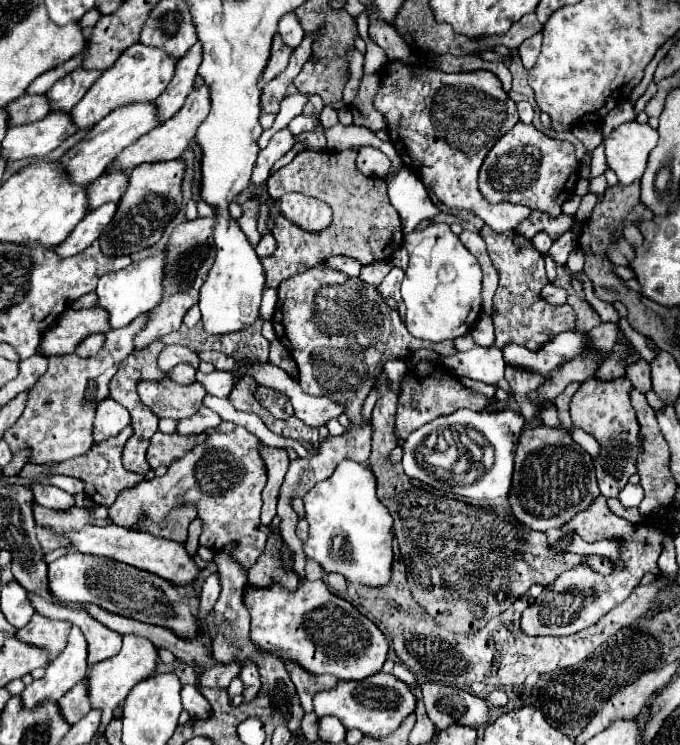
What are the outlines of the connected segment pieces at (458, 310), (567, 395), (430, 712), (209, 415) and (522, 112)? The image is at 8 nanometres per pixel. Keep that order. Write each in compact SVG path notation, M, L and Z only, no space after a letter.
M431 223L421 231L405 235L409 267L401 283L407 307L405 327L415 339L439 343L471 331L481 315L481 267L445 223Z
M569 383L569 385L565 387L565 391L563 391L563 393L559 393L559 395L555 397L557 411L559 411L559 419L561 419L561 423L563 423L565 427L571 427L571 417L569 417L569 401L571 401L571 397L575 395L575 391L577 391L577 383Z
M423 683L423 703L427 707L427 717L437 729L447 729L451 723L479 727L489 721L487 701L439 683Z
M203 405L203 407L199 409L199 413L197 413L197 415L189 417L189 419L179 421L179 429L177 429L177 433L183 433L183 435L205 433L207 429L217 427L221 421L223 421L223 419L221 419L215 411L211 411L209 407L205 407L205 405Z
M521 101L517 103L517 112L519 114L519 120L530 124L534 118L534 109L532 105L527 101Z

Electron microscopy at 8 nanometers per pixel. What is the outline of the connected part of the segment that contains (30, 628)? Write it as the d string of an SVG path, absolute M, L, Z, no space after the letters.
M35 613L29 625L19 629L15 637L27 645L37 645L39 649L49 651L47 661L53 661L65 649L69 631L71 631L71 625L67 621L51 621Z

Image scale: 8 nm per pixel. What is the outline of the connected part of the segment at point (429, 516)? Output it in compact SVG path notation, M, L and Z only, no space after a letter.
M381 373L375 381L379 397L371 415L373 445L369 463L377 479L377 497L395 519L395 537L401 547L401 559L407 567L413 597L443 629L465 635L475 633L485 627L489 619L509 609L515 599L525 597L531 585L549 585L563 571L583 563L583 557L573 553L551 557L551 553L547 553L545 533L525 529L525 525L501 505L467 505L413 487L401 463L387 463L391 449L397 445L393 435L397 395L387 385L389 379Z

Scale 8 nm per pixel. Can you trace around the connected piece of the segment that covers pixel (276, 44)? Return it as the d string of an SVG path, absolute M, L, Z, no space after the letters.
M275 35L273 37L273 45L271 45L271 57L267 61L267 67L263 69L263 81L271 81L273 77L277 77L289 63L289 55L291 55L291 49L287 45L283 45L281 37Z

